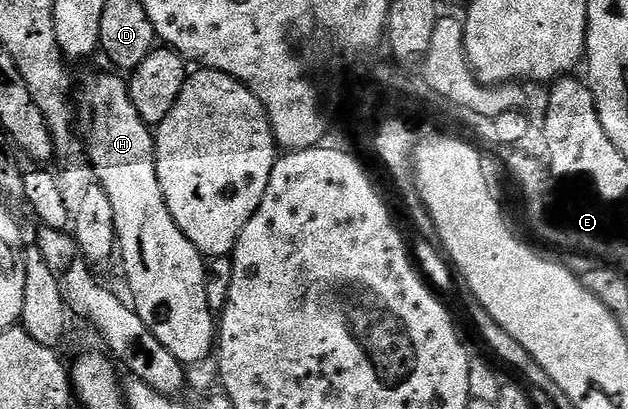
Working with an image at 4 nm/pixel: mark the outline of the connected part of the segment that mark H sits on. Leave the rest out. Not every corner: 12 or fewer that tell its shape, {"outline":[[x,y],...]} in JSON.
{"outline":[[92,75],[82,140],[130,302],[185,365],[213,354],[205,256],[164,200],[127,82]]}

